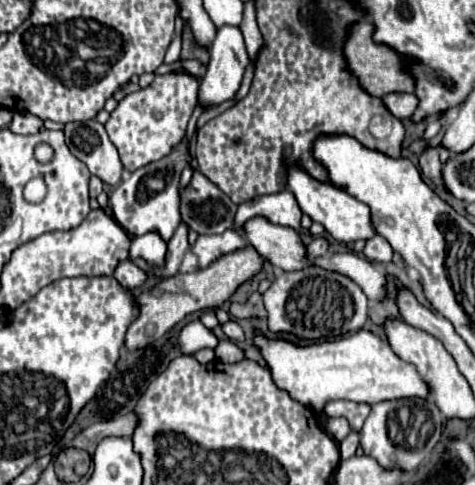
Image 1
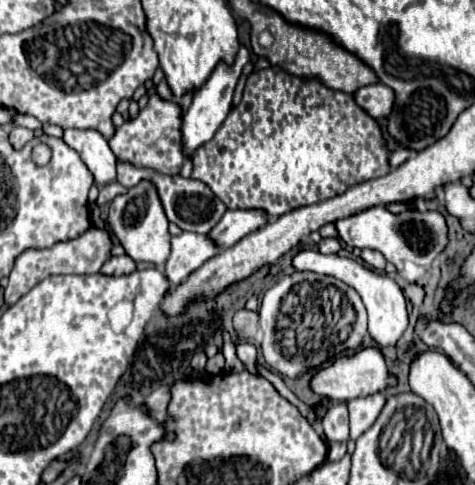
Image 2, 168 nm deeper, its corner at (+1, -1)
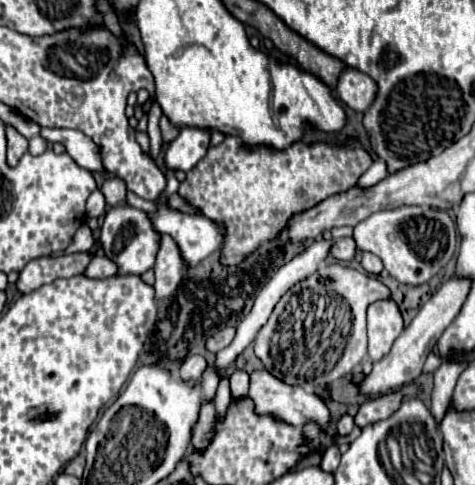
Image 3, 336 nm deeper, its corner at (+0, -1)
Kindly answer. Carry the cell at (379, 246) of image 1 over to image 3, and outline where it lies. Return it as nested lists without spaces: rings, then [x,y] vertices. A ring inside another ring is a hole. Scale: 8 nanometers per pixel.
[[[362,253],[362,261],[360,263],[368,273],[374,273],[374,275],[382,273],[382,261],[372,253]]]

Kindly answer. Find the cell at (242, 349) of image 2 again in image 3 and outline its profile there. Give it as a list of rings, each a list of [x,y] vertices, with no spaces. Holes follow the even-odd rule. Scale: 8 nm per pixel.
[[[266,369],[250,373],[250,391],[248,391],[248,395],[252,397],[252,401],[256,405],[256,413],[260,413],[260,415],[270,413],[270,415],[274,415],[274,417],[278,417],[278,419],[282,419],[290,425],[296,425],[296,427],[302,427],[306,423],[318,423],[320,427],[328,427],[328,425],[336,423],[336,429],[338,429],[340,435],[348,435],[354,429],[354,419],[348,413],[342,413],[340,417],[334,419],[334,415],[330,413],[330,409],[324,405],[324,401],[318,395],[306,391],[300,385],[288,385],[282,379],[270,375]]]

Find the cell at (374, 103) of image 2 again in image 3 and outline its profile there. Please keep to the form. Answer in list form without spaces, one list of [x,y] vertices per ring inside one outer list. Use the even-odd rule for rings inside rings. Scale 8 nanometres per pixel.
[[[346,67],[338,79],[336,91],[348,107],[354,111],[366,111],[378,95],[378,85],[370,75],[354,67]]]

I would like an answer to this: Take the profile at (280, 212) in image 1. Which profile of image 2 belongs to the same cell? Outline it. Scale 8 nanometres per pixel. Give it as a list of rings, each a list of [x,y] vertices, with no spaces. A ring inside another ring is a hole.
[[[249,209],[249,211],[227,211],[221,221],[207,233],[207,237],[219,247],[227,249],[241,241],[245,235],[251,231],[259,229],[261,225],[267,223],[267,215],[259,209]]]

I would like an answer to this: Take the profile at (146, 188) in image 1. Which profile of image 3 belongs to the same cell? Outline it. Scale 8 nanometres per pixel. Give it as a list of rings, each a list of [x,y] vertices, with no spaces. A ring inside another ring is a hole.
[[[128,203],[106,211],[106,217],[102,223],[102,233],[100,233],[100,241],[104,245],[106,257],[110,257],[118,265],[118,273],[122,273],[122,275],[126,275],[126,273],[142,275],[144,271],[152,269],[158,249],[160,249],[160,237],[162,235],[154,229],[148,213],[136,209]]]

